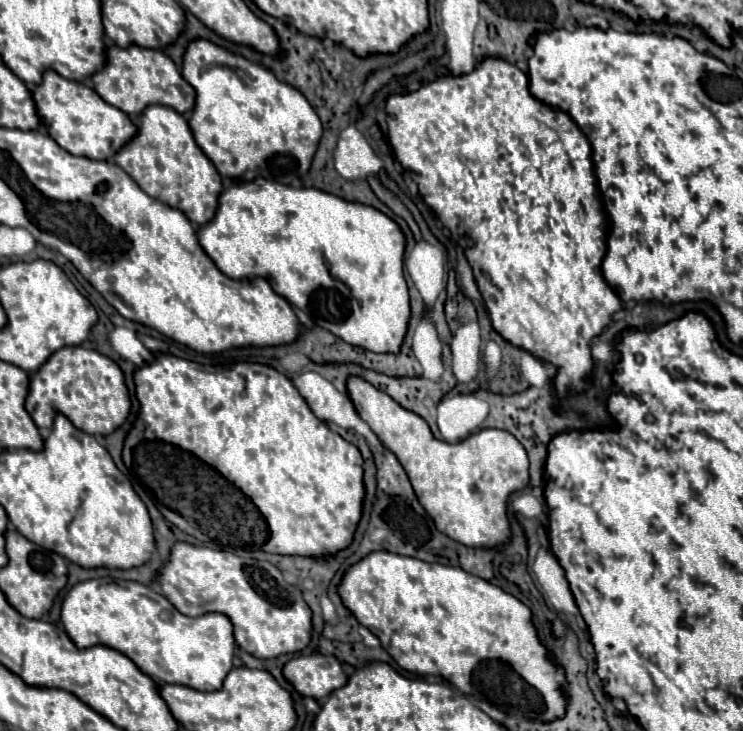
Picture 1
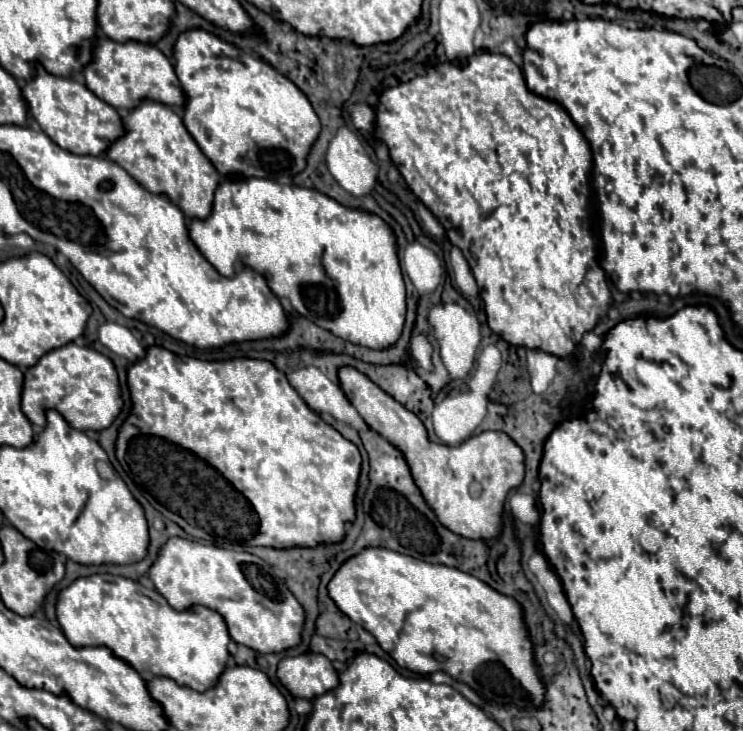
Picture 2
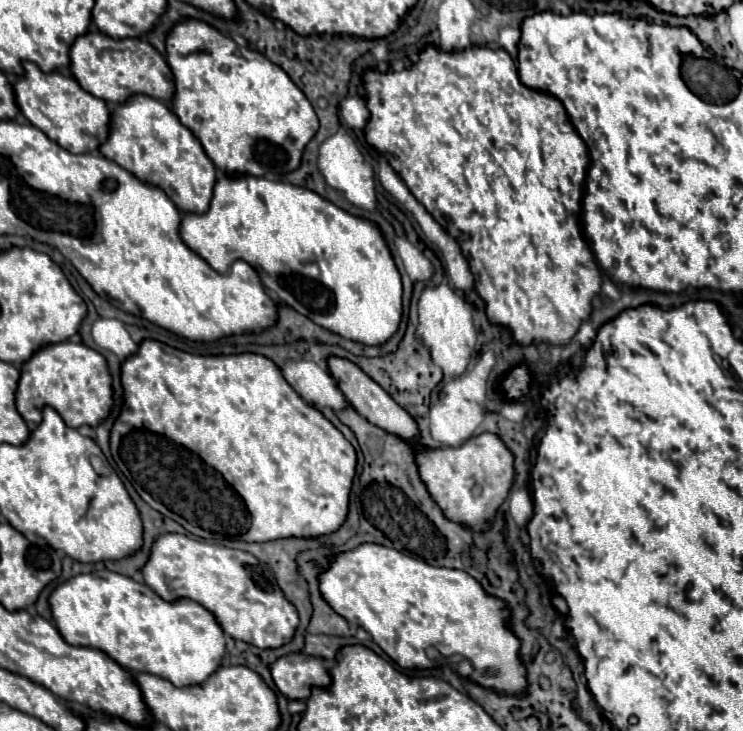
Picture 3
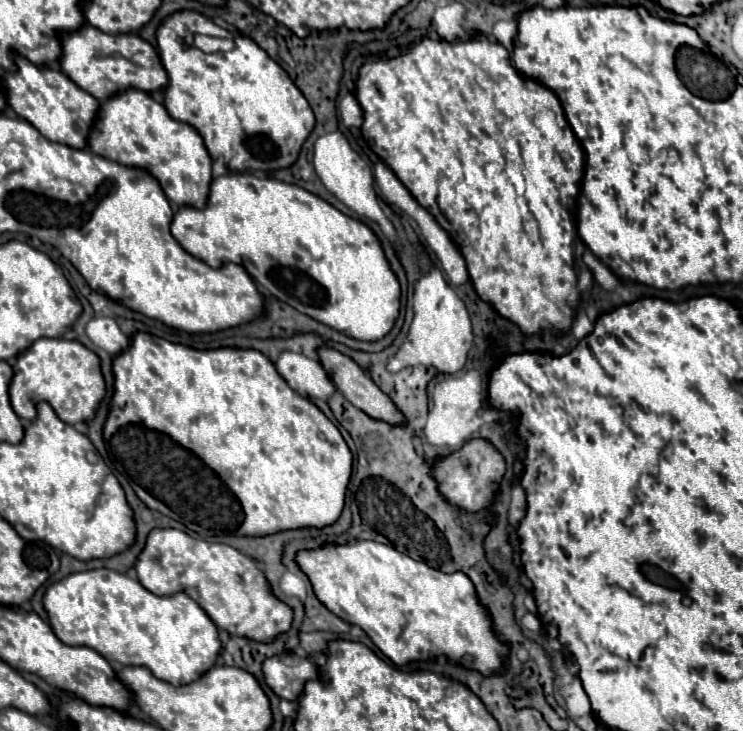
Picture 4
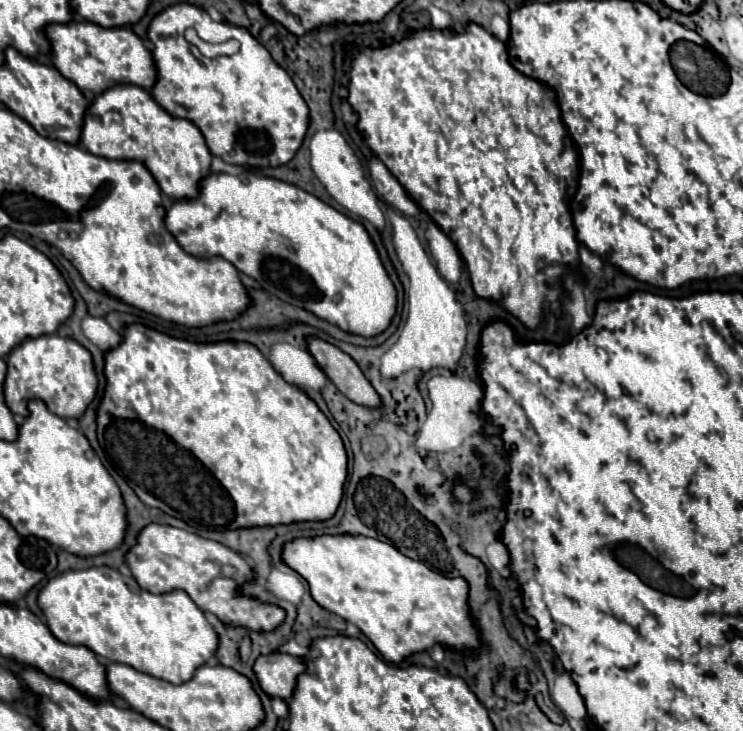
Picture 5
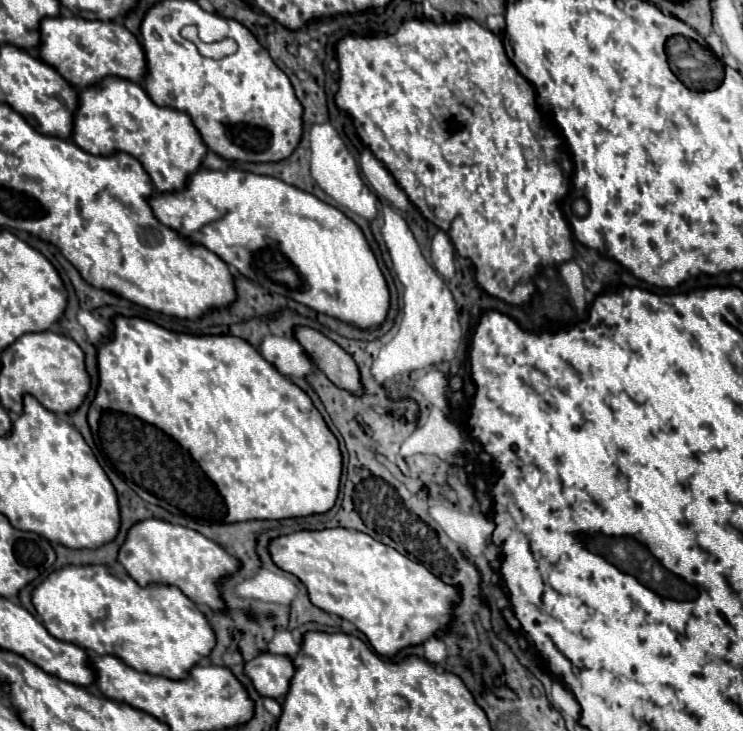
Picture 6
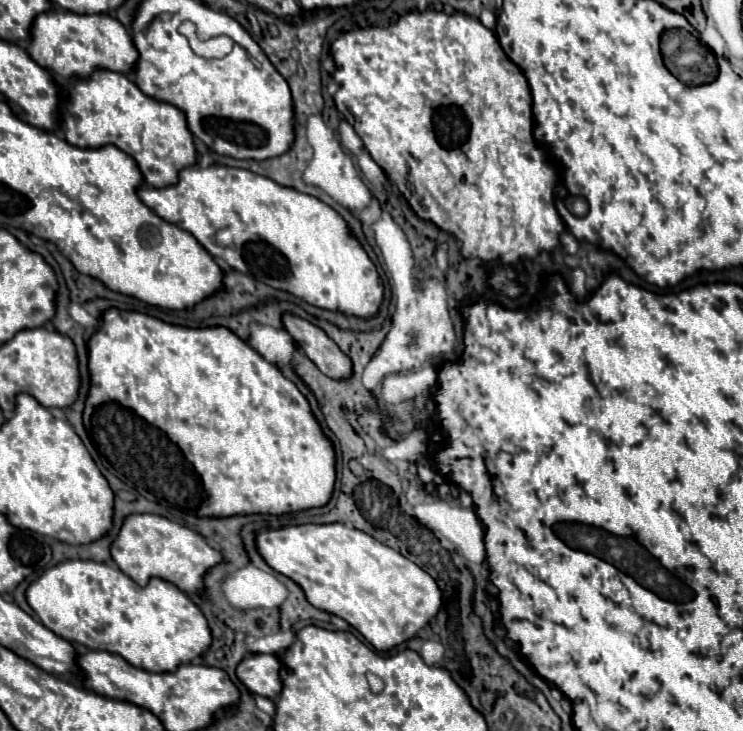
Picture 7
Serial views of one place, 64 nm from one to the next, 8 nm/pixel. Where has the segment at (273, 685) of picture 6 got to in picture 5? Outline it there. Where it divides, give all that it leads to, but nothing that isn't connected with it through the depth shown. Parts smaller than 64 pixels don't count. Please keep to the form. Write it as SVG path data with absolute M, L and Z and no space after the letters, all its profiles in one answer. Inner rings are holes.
M268 654L254 662L254 674L260 688L274 698L290 698L296 686L296 676L304 672L304 662L290 654Z

